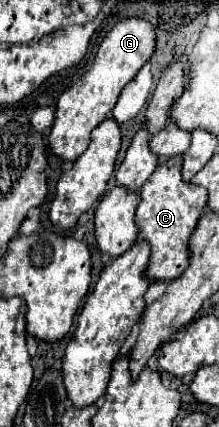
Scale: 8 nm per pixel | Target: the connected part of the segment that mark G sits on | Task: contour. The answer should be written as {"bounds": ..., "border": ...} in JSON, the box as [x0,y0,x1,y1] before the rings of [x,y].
{"bounds":[47,16,155,160],"border":[[[133,16],[117,22],[115,28],[101,42],[93,66],[81,78],[81,84],[73,84],[59,96],[55,122],[47,138],[51,152],[63,160],[75,160],[79,154],[83,154],[91,140],[93,128],[107,118],[107,114],[117,104],[123,86],[135,78],[135,74],[153,56],[153,52],[155,52],[155,30],[149,20]]]}

